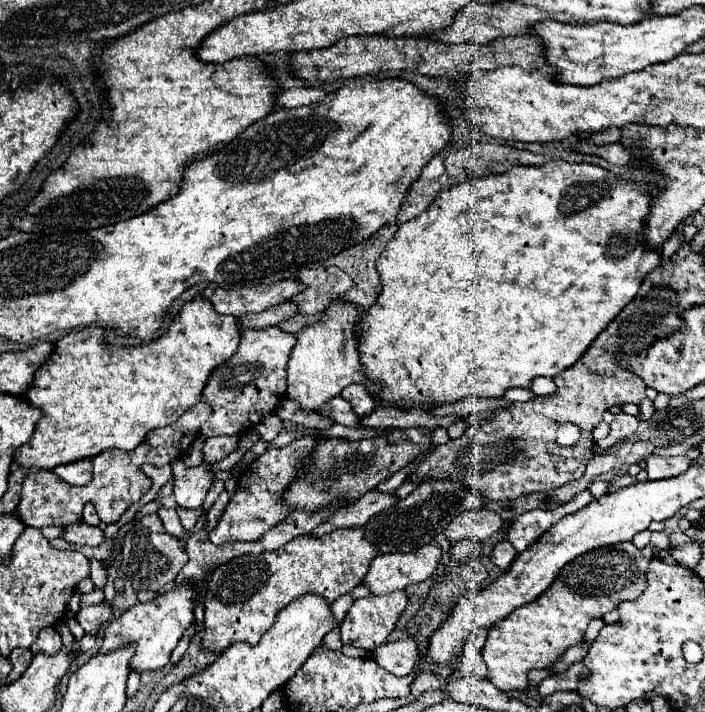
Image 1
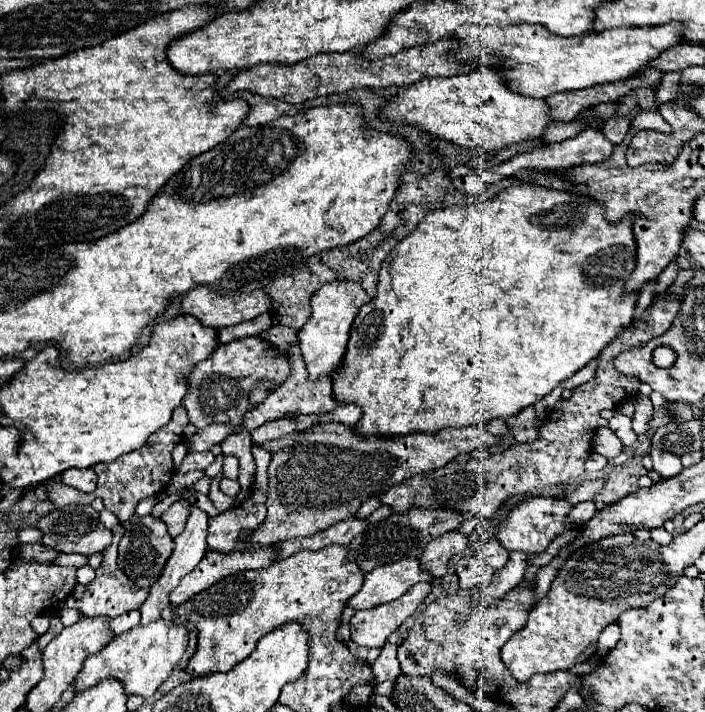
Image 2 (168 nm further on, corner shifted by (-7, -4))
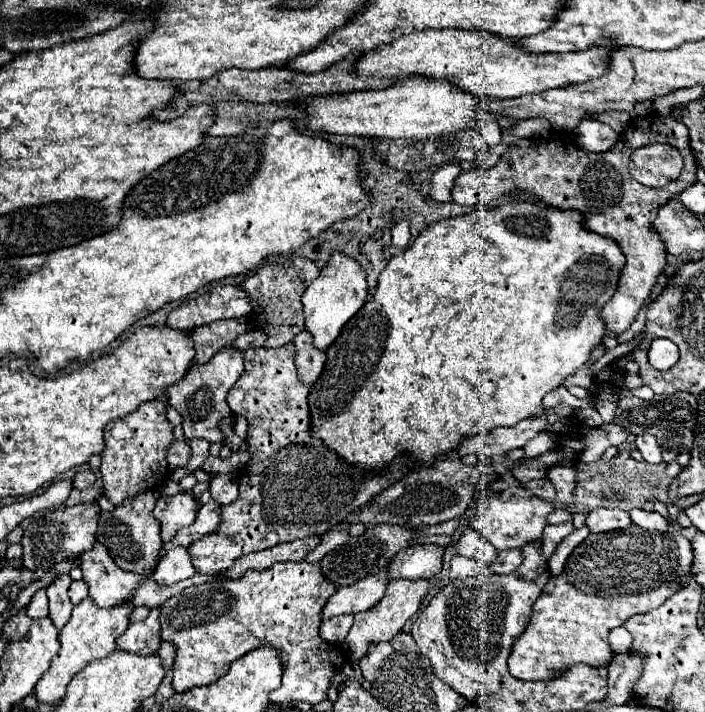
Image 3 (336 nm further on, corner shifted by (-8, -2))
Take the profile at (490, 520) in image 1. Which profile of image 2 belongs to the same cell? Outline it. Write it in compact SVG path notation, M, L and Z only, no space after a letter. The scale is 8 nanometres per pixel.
M447 532L441 538L435 538L433 542L429 542L425 546L425 550L419 556L421 562L421 570L429 572L433 578L441 578L447 572L447 564L453 556L463 554L463 550L467 548L469 540L465 534L459 532Z

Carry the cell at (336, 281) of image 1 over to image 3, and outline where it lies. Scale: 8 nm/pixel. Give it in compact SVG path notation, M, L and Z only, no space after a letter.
M294 256L284 262L264 264L256 274L246 278L242 288L250 296L254 306L254 312L248 316L248 322L254 324L254 328L260 328L268 334L268 340L264 342L266 348L278 348L282 344L288 344L294 340L294 336L298 336L298 332L304 330L300 298L308 284L312 284L314 278L318 278L318 274L320 268L312 260Z

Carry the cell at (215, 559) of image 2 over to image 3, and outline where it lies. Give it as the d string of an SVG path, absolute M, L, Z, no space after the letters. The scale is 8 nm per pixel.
M96 542L90 552L80 554L80 558L82 558L82 566L80 566L80 568L82 568L84 582L86 582L88 588L90 588L90 598L94 598L94 604L98 604L98 606L102 606L102 608L114 608L114 606L120 606L120 604L124 604L124 602L130 602L134 608L136 608L136 606L148 606L148 608L152 608L152 606L162 606L168 598L172 598L174 594L182 592L184 588L188 588L188 586L192 586L192 584L212 582L212 580L216 580L216 578L220 576L220 574L200 574L200 572L196 572L190 580L182 580L182 582L178 582L178 584L174 584L174 586L160 586L160 584L156 584L152 578L134 574L134 572L124 572L122 568L118 568L118 566L114 564L114 560L110 558L108 550L106 550L100 542Z

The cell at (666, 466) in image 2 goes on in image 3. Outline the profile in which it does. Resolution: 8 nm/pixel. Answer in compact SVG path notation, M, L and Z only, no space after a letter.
M640 434L636 436L636 448L642 452L644 460L648 464L662 464L662 454L660 454L660 446L656 442L656 436L652 434Z

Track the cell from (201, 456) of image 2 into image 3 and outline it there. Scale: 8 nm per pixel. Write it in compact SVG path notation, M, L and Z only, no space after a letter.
M174 442L168 448L170 468L184 468L188 462L190 462L190 446L186 442Z

